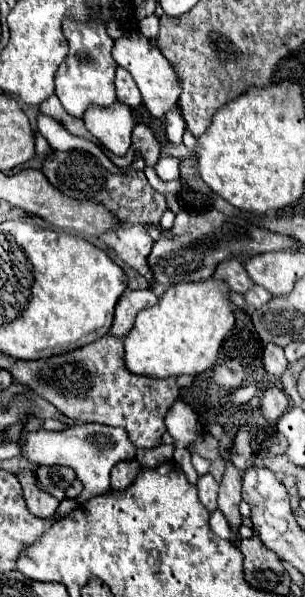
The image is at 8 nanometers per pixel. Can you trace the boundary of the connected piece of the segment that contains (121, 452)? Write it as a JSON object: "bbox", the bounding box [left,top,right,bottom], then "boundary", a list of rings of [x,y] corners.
{"bbox":[17,424,137,504],"boundary":[[[75,424],[75,426],[67,426],[65,430],[57,430],[57,432],[45,430],[45,428],[39,428],[33,432],[25,430],[17,444],[21,446],[21,454],[35,466],[73,468],[77,478],[83,482],[79,504],[91,500],[93,496],[109,492],[111,490],[111,484],[109,484],[111,468],[121,460],[135,458],[135,450],[137,450],[121,428],[111,428],[111,426],[101,426],[101,424]]]}

